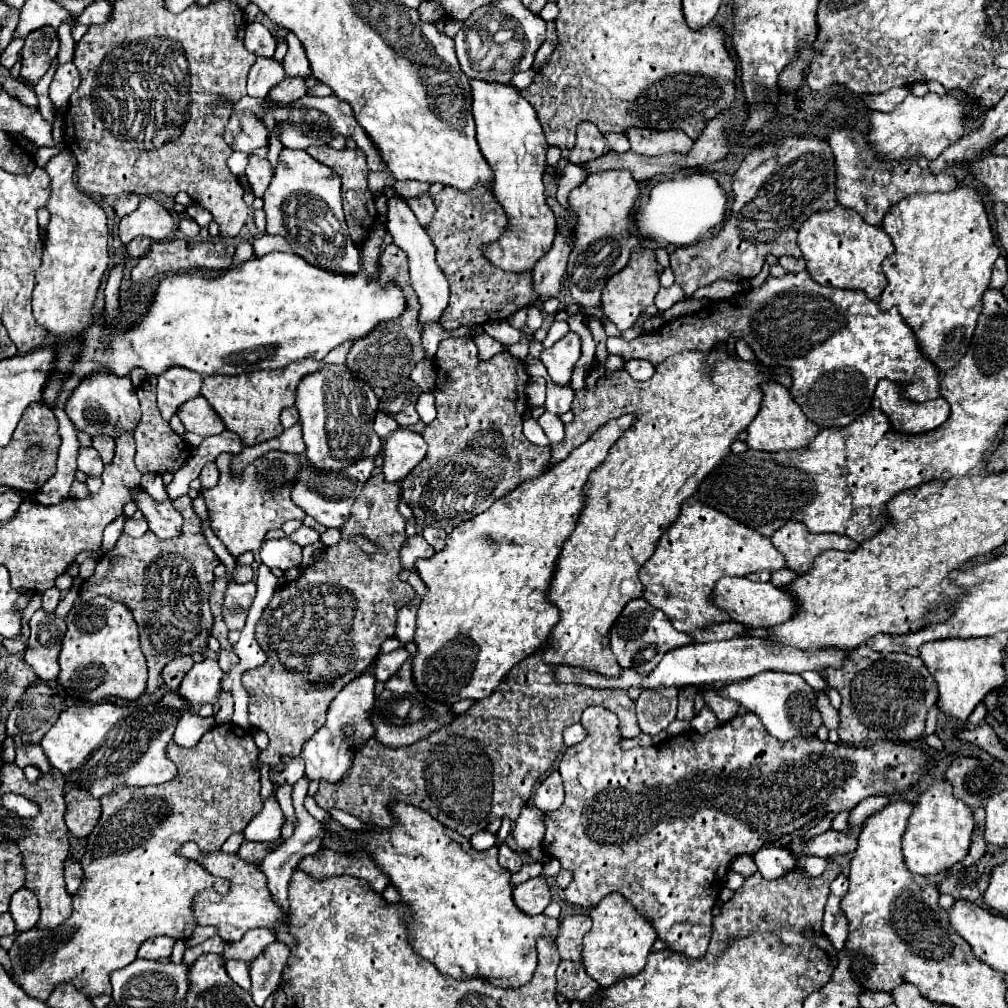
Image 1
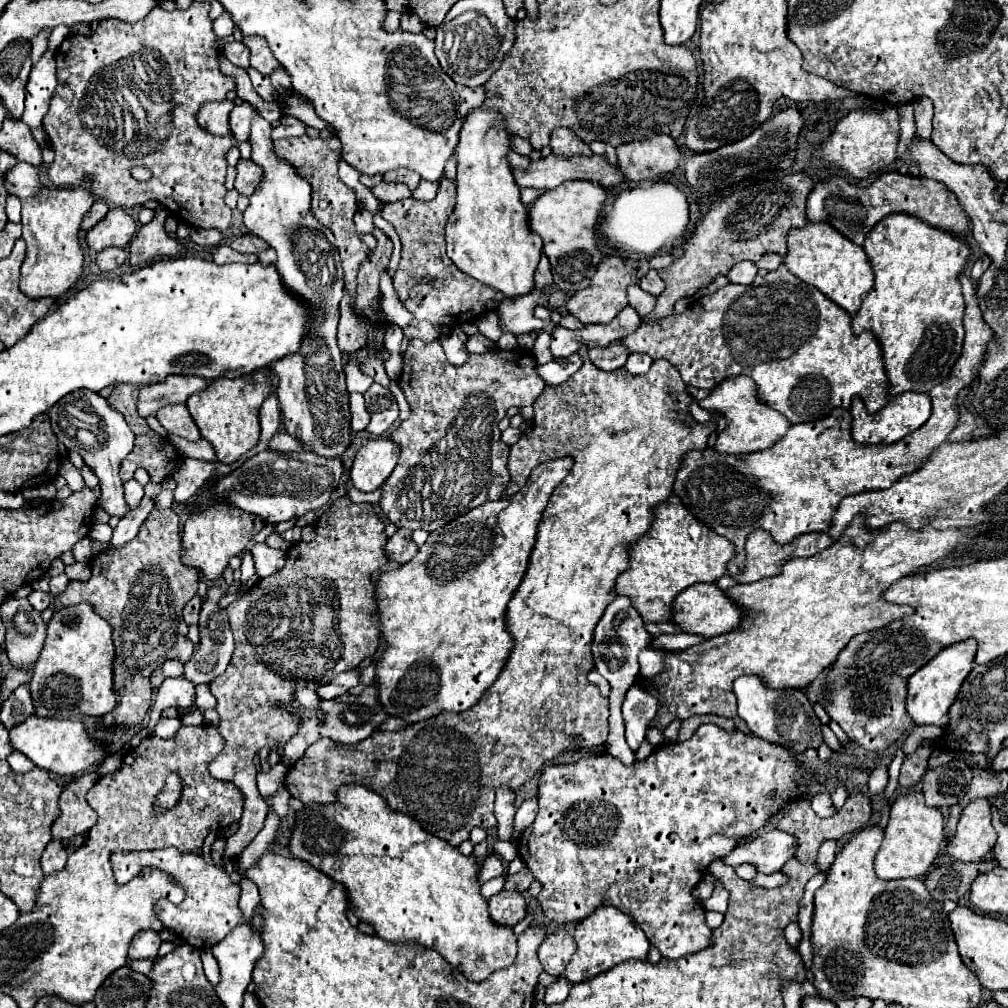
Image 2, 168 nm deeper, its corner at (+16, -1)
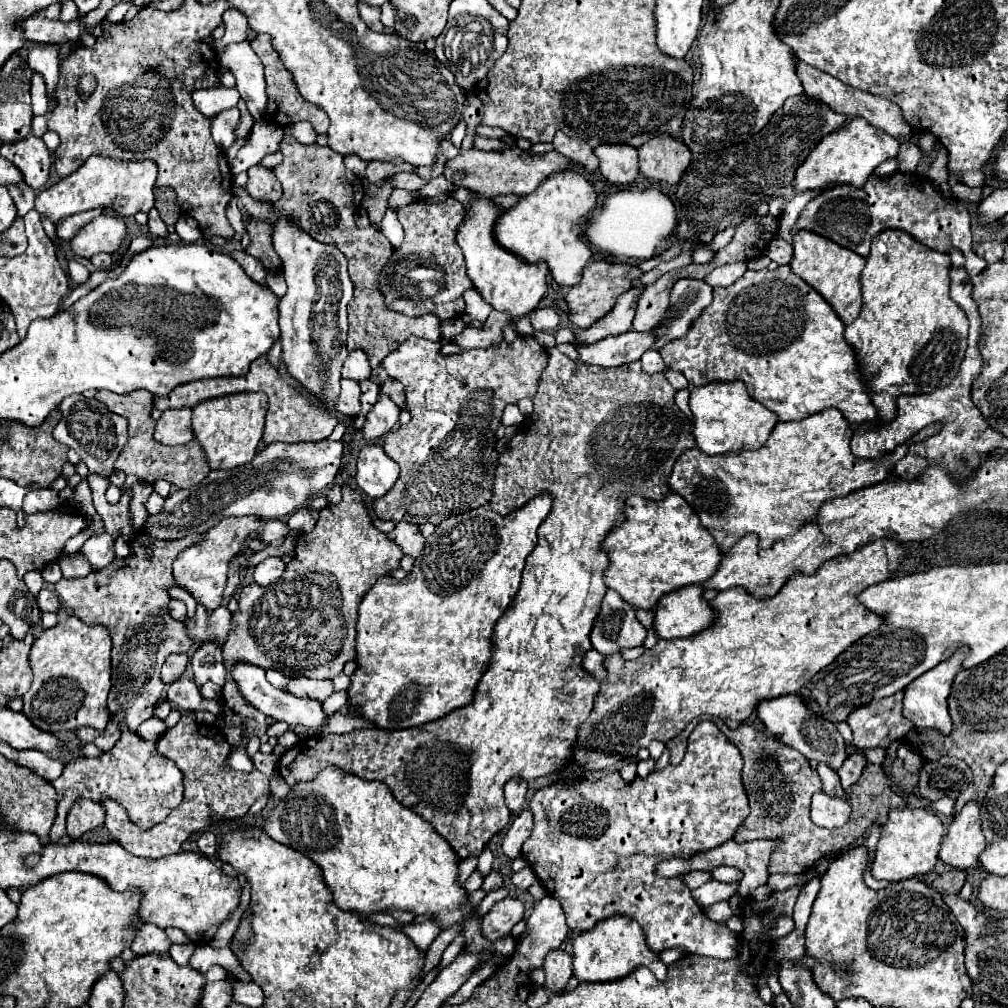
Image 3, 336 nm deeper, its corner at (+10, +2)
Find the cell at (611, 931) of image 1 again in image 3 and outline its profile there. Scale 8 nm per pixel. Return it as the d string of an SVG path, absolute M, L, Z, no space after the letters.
M616 915L612 919L606 919L604 923L598 923L592 931L584 931L574 939L572 945L574 953L574 977L584 983L604 983L604 981L618 981L630 975L638 967L648 967L656 979L666 979L666 965L656 957L644 943L644 935L640 925L634 919Z

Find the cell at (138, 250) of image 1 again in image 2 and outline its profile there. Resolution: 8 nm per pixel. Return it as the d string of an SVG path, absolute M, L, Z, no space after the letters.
M106 248L104 252L98 252L96 264L98 264L100 270L110 272L110 270L116 270L118 266L122 266L124 260L126 260L124 248Z

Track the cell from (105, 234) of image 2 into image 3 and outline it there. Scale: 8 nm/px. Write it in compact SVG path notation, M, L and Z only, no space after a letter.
M98 215L74 235L70 247L76 257L90 259L96 253L116 253L124 243L126 243L124 219L112 215Z

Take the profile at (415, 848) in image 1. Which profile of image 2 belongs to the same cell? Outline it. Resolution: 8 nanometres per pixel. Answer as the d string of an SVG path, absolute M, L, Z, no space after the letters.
M342 786L340 792L338 792L338 800L336 804L326 804L326 806L320 806L320 804L312 804L312 806L304 806L300 812L296 812L296 826L292 830L292 840L290 840L290 850L296 858L300 860L306 860L310 862L314 868L320 868L324 874L328 874L332 880L336 882L342 882L348 890L348 898L350 898L350 904L356 906L356 916L362 920L362 922L368 922L376 928L376 934L380 938L384 938L386 942L392 942L392 944L416 944L420 948L428 948L428 950L436 950L440 952L456 970L460 970L468 980L472 982L482 982L486 980L492 972L500 970L500 968L508 968L514 958L516 958L516 934L510 926L500 926L496 922L490 920L490 914L488 914L488 900L480 894L480 882L478 882L478 872L480 872L480 864L476 862L476 856L470 854L470 856L464 856L458 852L456 846L450 846L448 842L428 834L422 830L422 826L412 820L410 816L402 814L402 812L394 812L386 800L378 794L374 794L372 790L364 788L364 786Z

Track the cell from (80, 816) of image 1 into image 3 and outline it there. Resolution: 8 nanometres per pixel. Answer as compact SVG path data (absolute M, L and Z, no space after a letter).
M78 799L68 813L68 825L66 825L68 837L78 839L86 831L92 831L100 823L104 823L104 819L106 819L106 811L100 803Z

